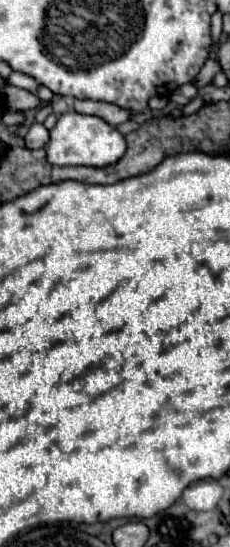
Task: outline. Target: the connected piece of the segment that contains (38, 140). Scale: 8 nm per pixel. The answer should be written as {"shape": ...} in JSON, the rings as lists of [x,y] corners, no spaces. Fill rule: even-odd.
{"shape":[[[33,124],[31,128],[29,128],[29,132],[27,132],[27,136],[25,136],[25,146],[27,148],[45,148],[47,146],[47,142],[49,142],[49,132],[47,132],[47,128],[43,126],[43,124]]]}

